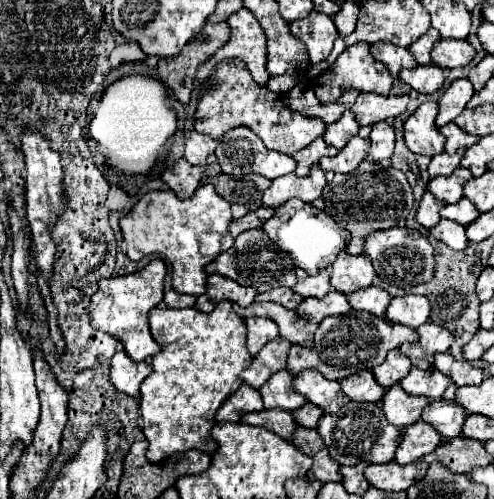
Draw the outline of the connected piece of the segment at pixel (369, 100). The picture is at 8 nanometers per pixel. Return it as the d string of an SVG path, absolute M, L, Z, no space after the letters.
M360 94L352 106L358 124L376 124L380 120L400 116L408 106L408 94L404 96L378 96L378 94Z

